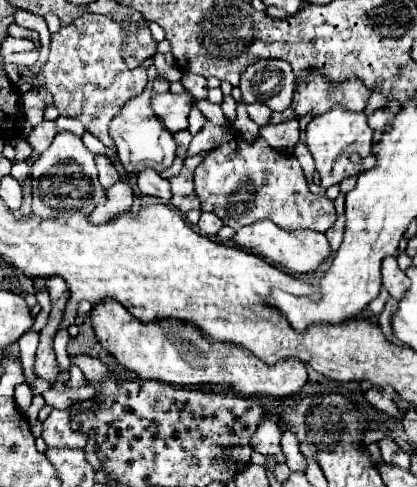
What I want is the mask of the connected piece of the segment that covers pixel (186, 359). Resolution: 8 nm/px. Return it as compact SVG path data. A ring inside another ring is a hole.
M105 301L93 307L91 311L93 329L101 345L129 371L135 371L141 379L155 379L161 383L177 385L177 387L221 387L231 389L239 395L253 397L253 395L265 395L275 399L285 399L303 389L307 383L307 367L299 359L281 359L275 365L265 365L261 359L257 359L253 353L249 353L243 347L229 345L229 343L209 343L201 345L195 343L193 351L179 351L179 345L169 345L169 335L179 337L179 323L177 321L157 321L153 325L145 325L137 321L121 303ZM205 353L209 355L205 363Z

